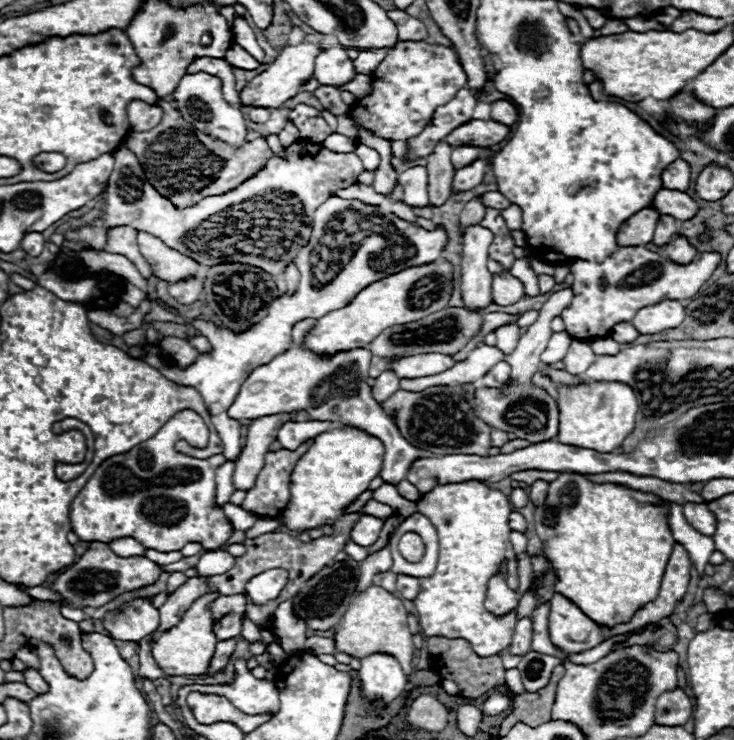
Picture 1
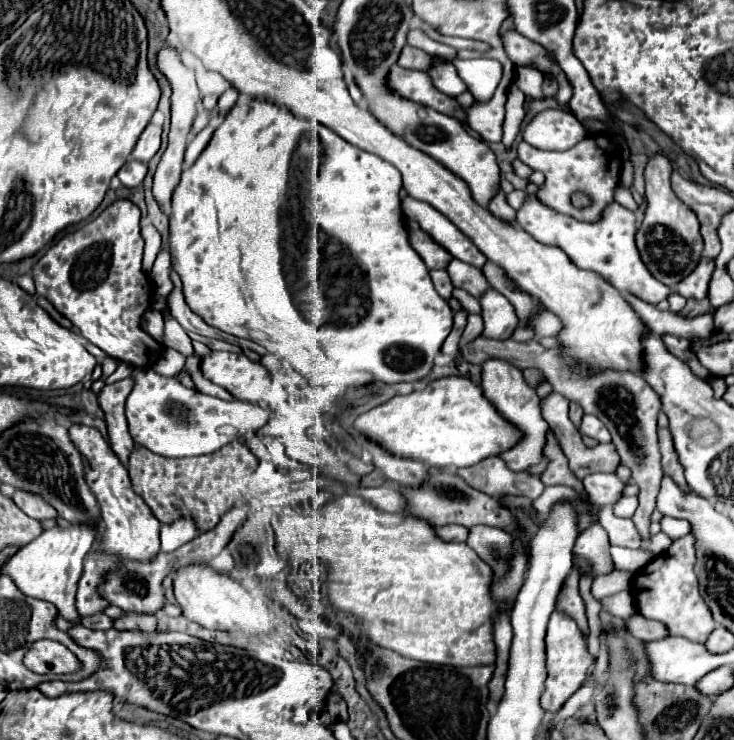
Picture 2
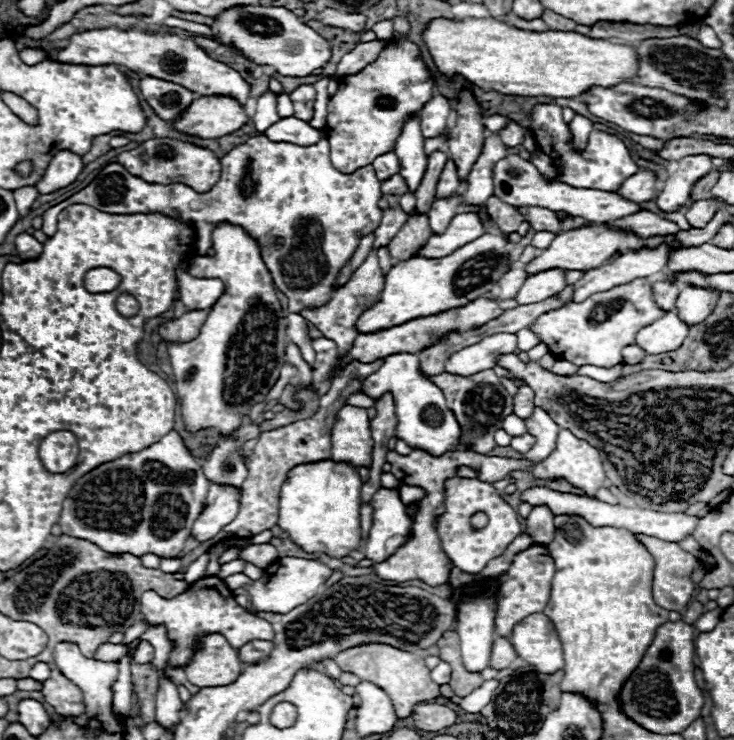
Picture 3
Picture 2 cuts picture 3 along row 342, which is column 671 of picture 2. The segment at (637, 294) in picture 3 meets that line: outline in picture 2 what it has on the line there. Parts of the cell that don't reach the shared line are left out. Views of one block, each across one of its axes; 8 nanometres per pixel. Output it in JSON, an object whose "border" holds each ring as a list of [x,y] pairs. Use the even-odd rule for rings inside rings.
{"border":[[[692,534],[682,536],[674,540],[674,544],[656,556],[650,564],[642,568],[642,572],[636,576],[632,590],[636,596],[636,604],[640,608],[640,614],[644,618],[660,620],[672,630],[674,636],[692,638],[694,642],[706,642],[710,632],[716,628],[710,608],[700,596],[698,590],[698,578],[694,572],[696,566],[696,538]]]}

